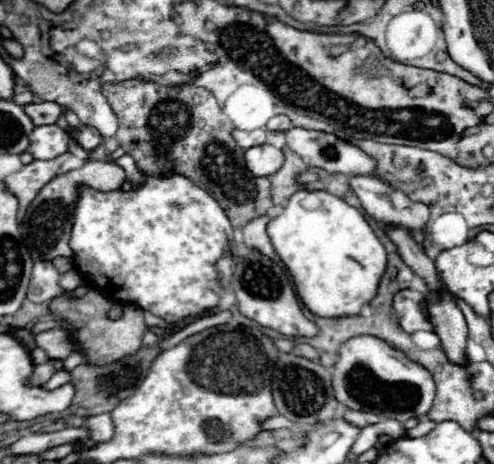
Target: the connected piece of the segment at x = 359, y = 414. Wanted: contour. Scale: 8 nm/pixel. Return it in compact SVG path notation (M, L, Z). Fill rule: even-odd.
M346 409L344 413L344 419L358 425L358 427L366 427L366 425L372 425L372 423L378 423L380 417L374 415L374 413L364 413L364 411L352 411L352 409Z

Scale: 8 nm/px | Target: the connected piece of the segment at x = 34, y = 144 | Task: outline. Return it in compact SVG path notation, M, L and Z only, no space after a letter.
M58 125L36 127L30 135L30 153L34 159L54 159L68 151L70 135Z

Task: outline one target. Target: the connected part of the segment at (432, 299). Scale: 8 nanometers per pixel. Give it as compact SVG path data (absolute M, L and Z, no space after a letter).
M442 291L442 295L430 295L426 303L430 311L430 321L442 341L448 359L452 363L464 363L468 329L462 311L456 307L448 291Z

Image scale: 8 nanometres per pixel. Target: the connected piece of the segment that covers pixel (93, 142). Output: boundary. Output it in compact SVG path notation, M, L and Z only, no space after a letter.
M82 127L80 131L70 131L70 135L74 135L76 141L88 151L96 149L102 143L102 137L98 135L98 131L94 131L94 127Z

